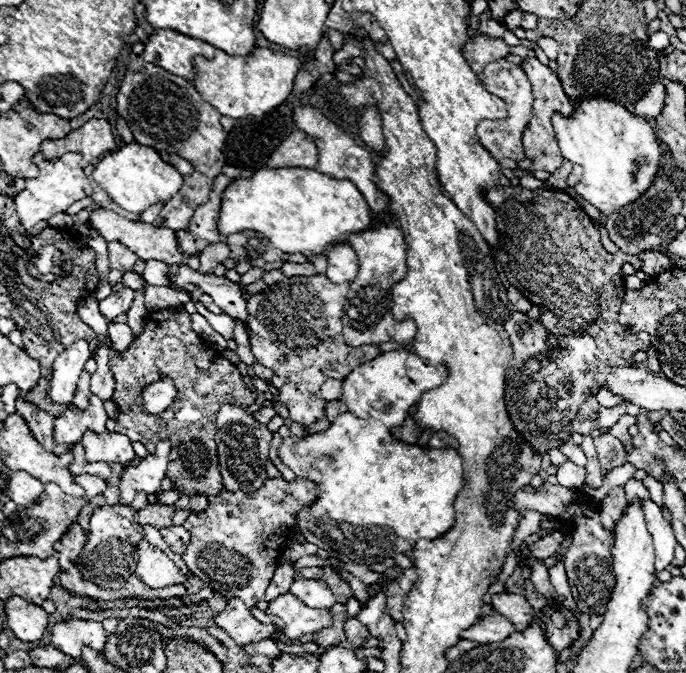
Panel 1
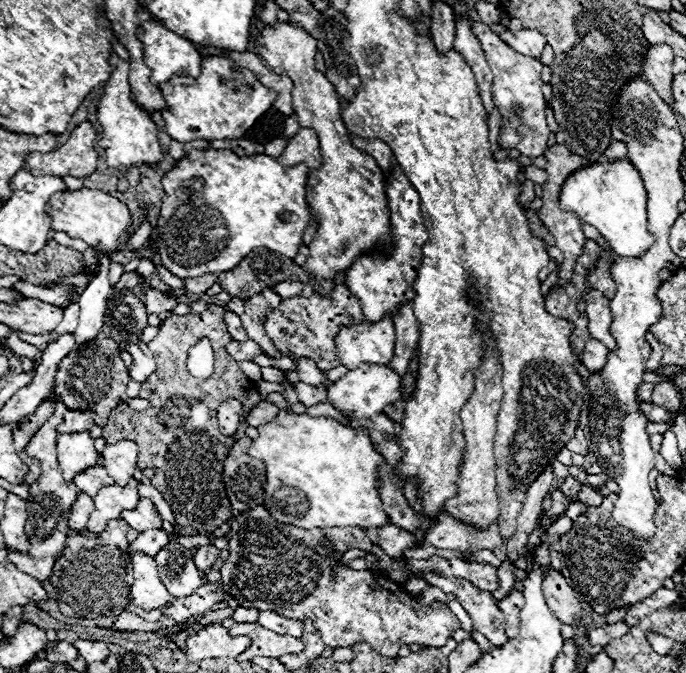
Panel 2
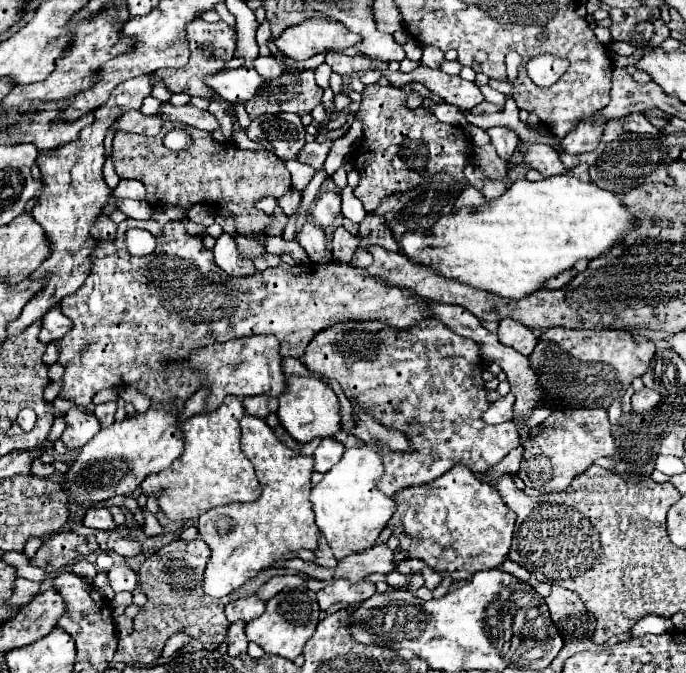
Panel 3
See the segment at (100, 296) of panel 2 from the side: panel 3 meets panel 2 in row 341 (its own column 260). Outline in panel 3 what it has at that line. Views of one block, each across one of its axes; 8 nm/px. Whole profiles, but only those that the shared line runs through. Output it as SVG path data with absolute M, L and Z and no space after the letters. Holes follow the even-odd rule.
M236 68L236 70L222 70L214 76L206 78L206 84L214 88L228 102L248 102L258 94L264 84L264 78L256 70Z

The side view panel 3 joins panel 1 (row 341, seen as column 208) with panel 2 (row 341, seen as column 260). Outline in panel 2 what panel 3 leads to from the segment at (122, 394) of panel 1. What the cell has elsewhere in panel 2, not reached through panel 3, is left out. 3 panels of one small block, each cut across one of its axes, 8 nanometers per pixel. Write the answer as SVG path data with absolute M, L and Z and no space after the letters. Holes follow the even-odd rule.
M210 304L202 314L170 316L168 320L164 320L158 336L148 344L156 358L156 370L142 384L140 390L140 398L150 400L150 408L146 410L146 414L140 414L122 404L112 411L106 426L103 427L102 438L108 444L120 440L132 440L138 444L138 468L156 470L156 490L172 508L174 518L182 530L180 536L212 536L216 528L220 528L228 518L232 518L232 506L228 502L222 482L222 462L232 444L244 436L248 424L242 420L234 436L224 436L218 430L216 412L218 406L228 398L238 400L244 414L248 414L248 410L252 410L252 406L262 400L256 384L238 368L238 362L224 350L224 346L232 340L224 324L224 314L226 310L222 306ZM204 336L210 338L214 346L216 370L210 378L194 378L186 366L188 350Z

